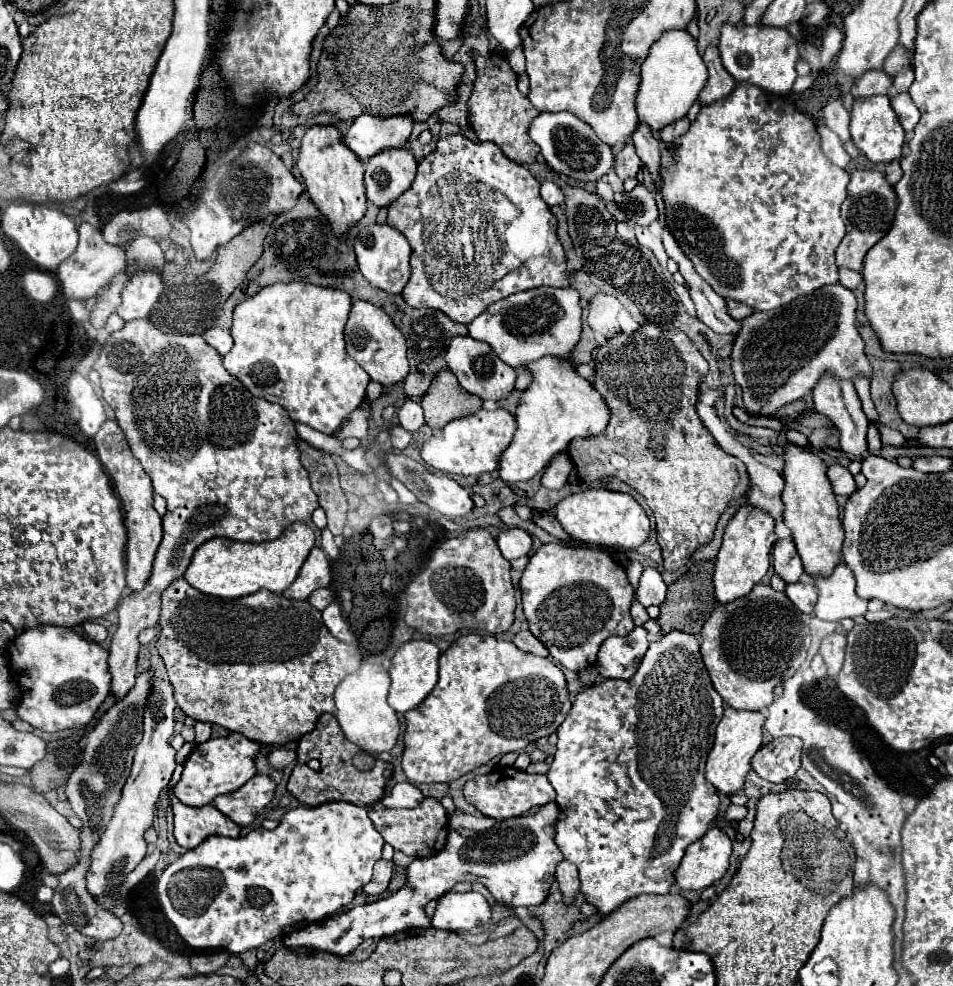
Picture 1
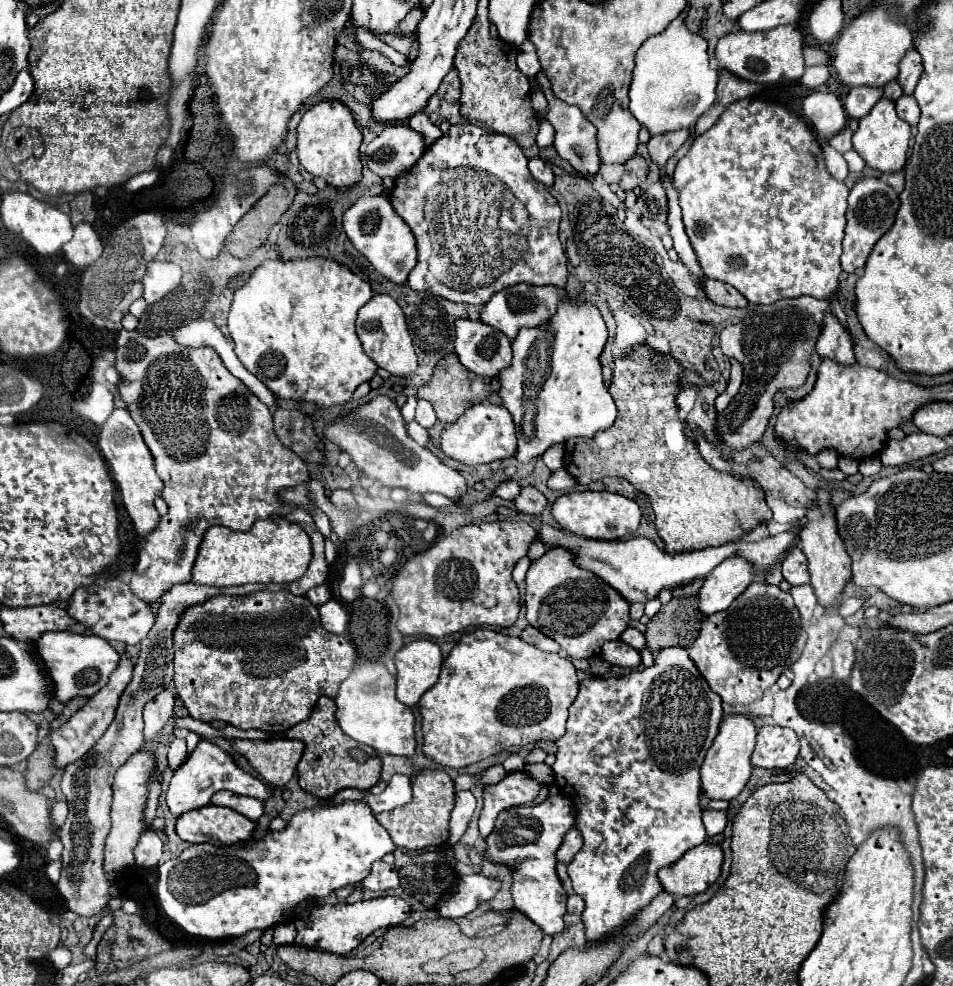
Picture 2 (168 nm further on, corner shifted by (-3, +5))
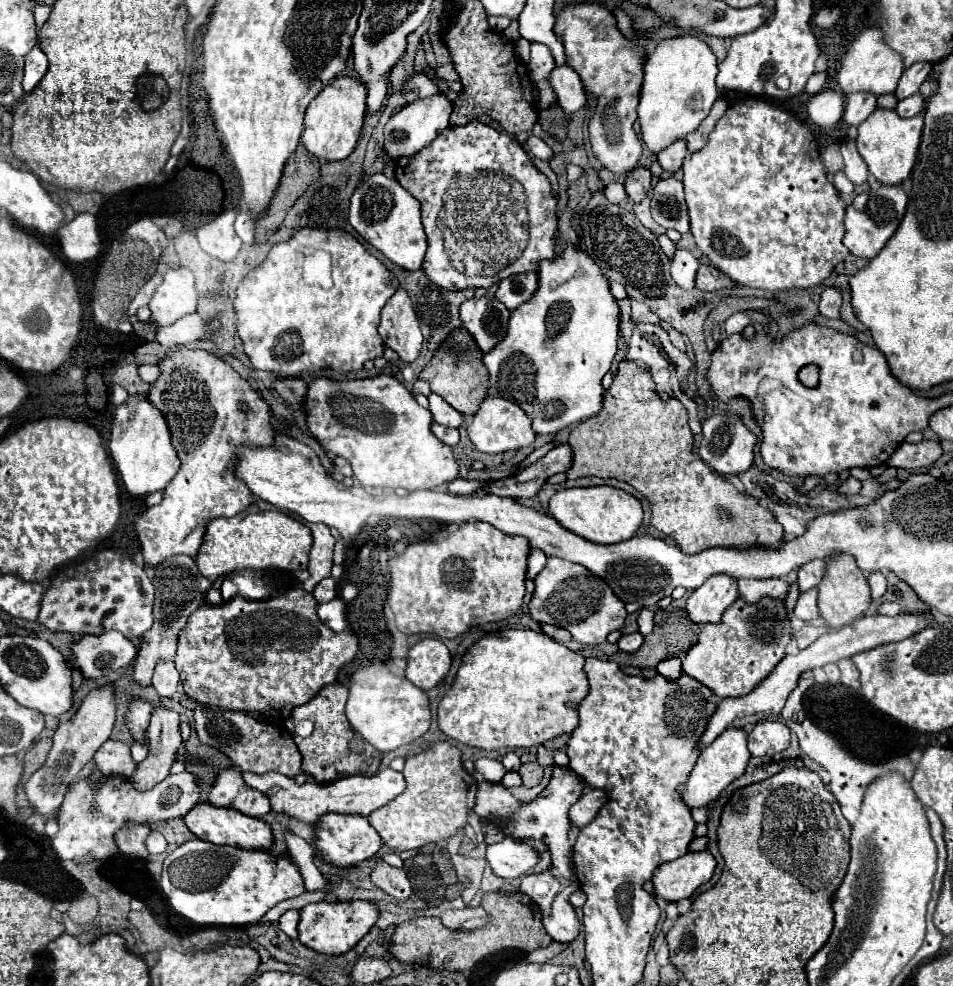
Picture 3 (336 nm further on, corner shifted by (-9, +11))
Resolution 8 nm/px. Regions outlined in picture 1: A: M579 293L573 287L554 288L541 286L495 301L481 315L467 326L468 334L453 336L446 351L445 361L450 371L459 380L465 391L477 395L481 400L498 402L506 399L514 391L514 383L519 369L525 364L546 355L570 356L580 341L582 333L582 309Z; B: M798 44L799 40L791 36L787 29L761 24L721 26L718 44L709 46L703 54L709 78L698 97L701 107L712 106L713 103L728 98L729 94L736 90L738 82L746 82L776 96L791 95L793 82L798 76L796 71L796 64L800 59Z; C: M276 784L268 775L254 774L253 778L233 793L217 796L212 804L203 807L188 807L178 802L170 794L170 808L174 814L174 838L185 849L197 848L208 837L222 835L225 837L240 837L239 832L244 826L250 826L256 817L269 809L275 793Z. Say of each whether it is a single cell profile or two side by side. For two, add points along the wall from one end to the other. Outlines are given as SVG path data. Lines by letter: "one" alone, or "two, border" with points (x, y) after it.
A: two, border (468, 333), (472, 338), (486, 342), (504, 362), (507, 362), (517, 370)
B: two, border (716, 45), (722, 66), (737, 82)
C: two, border (212, 803), (226, 815), (241, 827)

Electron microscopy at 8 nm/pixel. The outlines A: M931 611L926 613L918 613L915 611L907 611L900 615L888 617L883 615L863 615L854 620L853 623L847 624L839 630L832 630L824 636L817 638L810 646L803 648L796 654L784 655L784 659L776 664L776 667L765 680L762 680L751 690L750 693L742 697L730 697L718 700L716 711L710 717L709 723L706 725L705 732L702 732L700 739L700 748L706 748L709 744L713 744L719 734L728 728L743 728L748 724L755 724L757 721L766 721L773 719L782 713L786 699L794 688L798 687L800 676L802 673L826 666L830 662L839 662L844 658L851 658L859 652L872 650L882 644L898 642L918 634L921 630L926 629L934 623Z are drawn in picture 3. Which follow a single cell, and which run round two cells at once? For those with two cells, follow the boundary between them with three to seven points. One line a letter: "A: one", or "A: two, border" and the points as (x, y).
A: one

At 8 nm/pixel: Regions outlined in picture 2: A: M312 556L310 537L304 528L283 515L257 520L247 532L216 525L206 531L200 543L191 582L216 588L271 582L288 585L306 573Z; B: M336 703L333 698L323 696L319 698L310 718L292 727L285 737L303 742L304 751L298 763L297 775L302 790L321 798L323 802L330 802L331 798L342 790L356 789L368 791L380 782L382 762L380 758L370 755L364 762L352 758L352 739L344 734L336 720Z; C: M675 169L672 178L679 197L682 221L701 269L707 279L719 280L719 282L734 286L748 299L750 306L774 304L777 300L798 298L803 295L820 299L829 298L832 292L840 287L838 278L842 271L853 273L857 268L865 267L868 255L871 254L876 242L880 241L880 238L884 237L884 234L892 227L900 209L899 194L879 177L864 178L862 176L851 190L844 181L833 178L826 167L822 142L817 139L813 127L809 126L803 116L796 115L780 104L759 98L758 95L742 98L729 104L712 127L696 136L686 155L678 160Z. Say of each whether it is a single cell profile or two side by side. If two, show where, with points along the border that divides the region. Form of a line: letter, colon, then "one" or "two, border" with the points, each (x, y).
A: one
B: one
C: two, border (850, 190), (846, 198), (844, 215), (846, 222), (841, 241), (840, 266), (842, 270)

